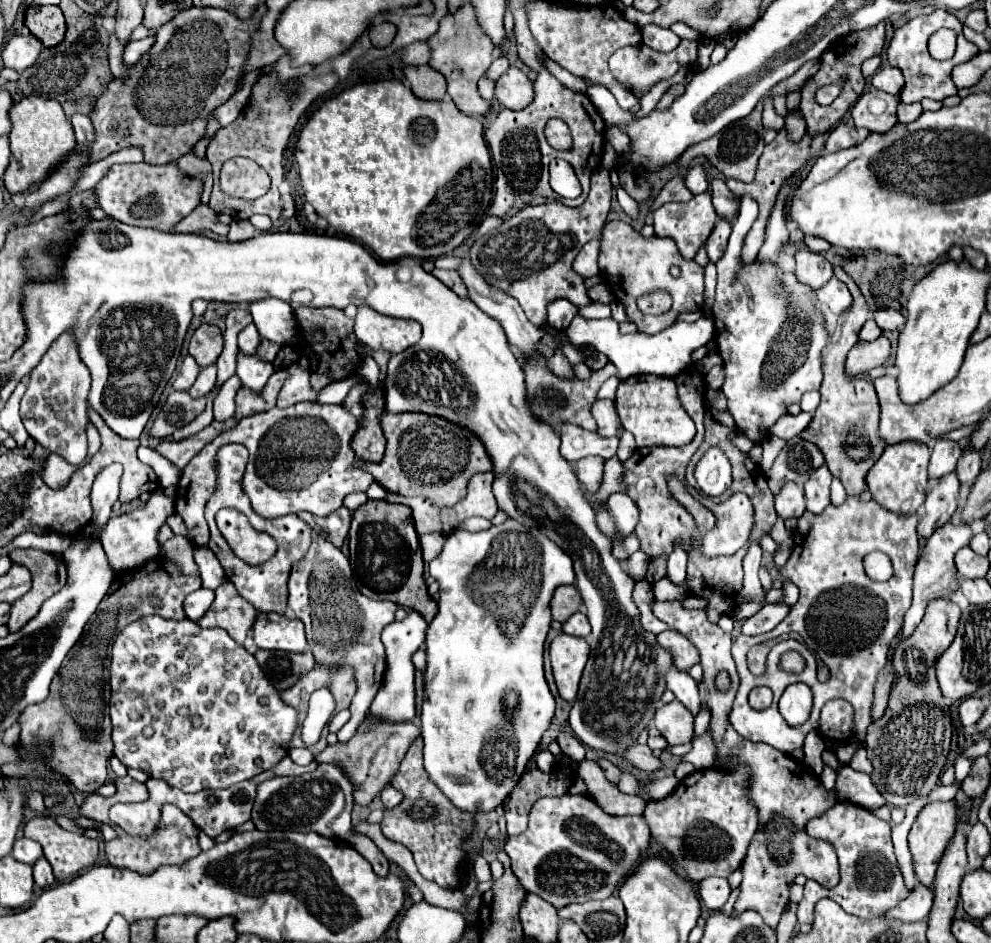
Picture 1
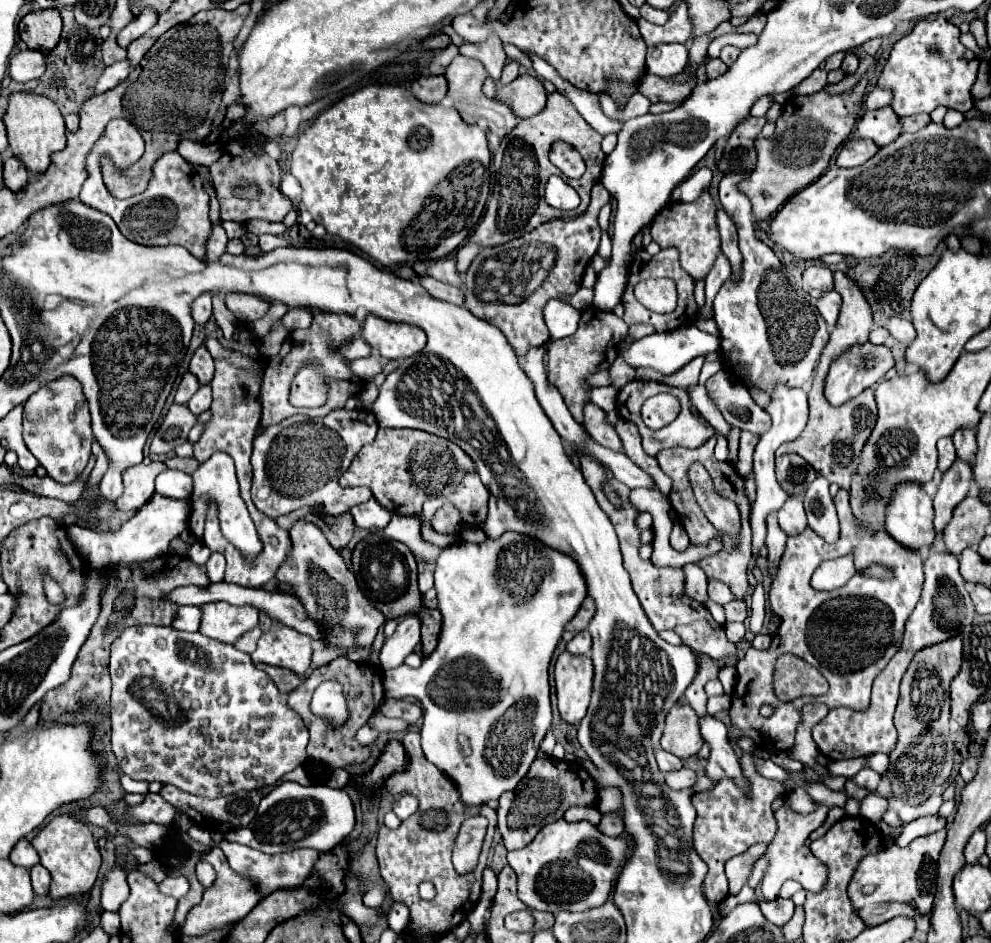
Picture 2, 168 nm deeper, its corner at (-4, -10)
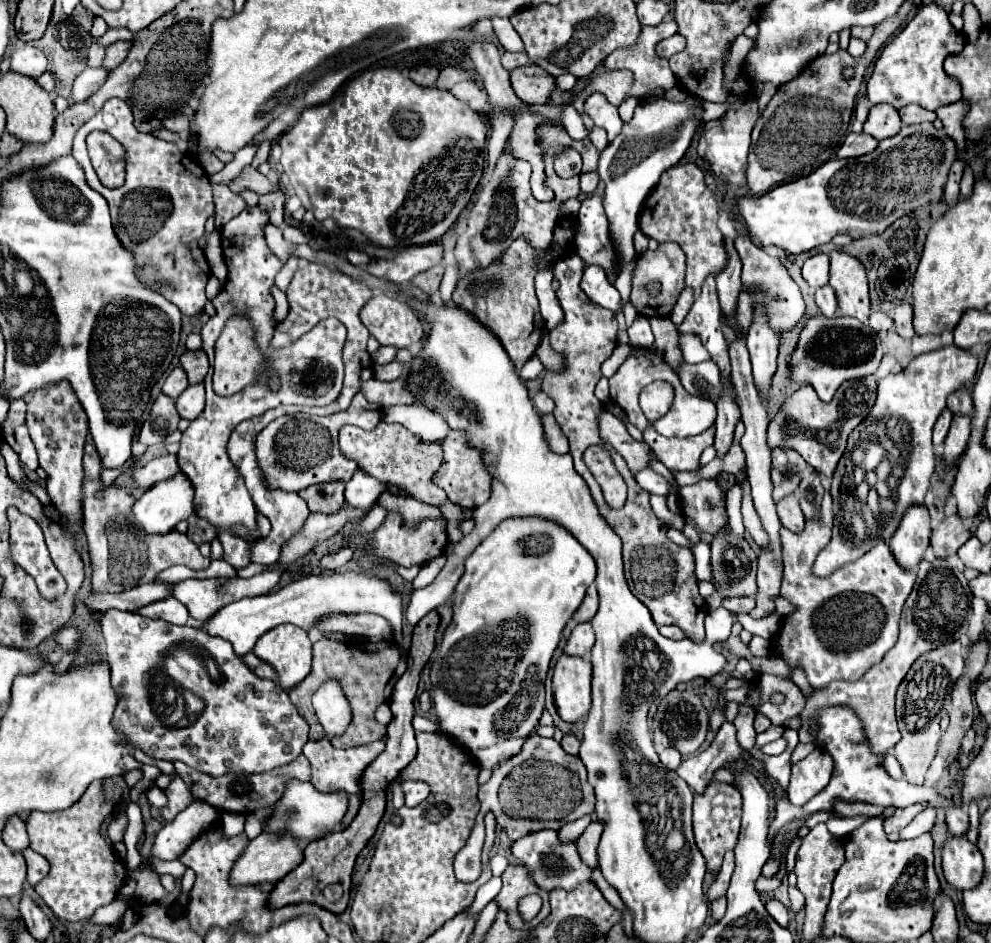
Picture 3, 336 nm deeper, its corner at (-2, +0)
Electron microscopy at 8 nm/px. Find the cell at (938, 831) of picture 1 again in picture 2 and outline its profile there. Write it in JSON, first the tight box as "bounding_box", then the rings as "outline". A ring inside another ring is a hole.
{"bounding_box":[849,830,947,926],"outline":[[[939,830],[929,836],[915,838],[907,848],[887,844],[877,854],[865,856],[849,884],[849,898],[867,926],[877,926],[899,914],[915,918],[917,914],[929,914],[935,896],[937,858],[945,844],[947,830]],[[911,904],[919,912],[911,912]]]}

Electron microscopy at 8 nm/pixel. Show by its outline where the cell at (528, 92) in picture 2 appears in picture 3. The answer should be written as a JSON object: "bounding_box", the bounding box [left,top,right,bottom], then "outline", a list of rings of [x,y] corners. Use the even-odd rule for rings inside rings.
{"bounding_box":[511,64,557,104],"outline":[[[535,64],[515,68],[511,72],[511,86],[525,104],[545,104],[551,92],[557,88],[555,78],[545,74],[545,70]]]}

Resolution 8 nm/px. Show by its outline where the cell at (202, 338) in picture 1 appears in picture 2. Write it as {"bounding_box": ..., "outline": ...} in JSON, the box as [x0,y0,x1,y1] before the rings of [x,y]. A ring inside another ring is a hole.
{"bounding_box":[189,346,215,384],"outline":[[[205,346],[197,348],[195,356],[191,358],[189,370],[199,378],[199,384],[209,384],[209,380],[213,378],[213,372],[215,372],[215,362]]]}

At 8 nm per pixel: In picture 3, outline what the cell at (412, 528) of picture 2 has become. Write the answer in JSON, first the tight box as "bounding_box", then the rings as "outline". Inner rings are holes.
{"bounding_box":[321,546,355,570],"outline":[[[345,546],[345,548],[341,548],[341,550],[335,552],[335,554],[323,556],[323,558],[321,558],[321,568],[327,568],[327,570],[339,570],[339,568],[343,568],[343,566],[353,558],[353,554],[355,554],[355,548]]]}

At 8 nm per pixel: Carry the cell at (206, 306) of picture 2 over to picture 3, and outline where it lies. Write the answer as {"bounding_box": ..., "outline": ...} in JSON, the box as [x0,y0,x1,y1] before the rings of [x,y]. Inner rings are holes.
{"bounding_box":[71,98,215,316],"outline":[[[117,98],[107,100],[105,106],[77,130],[71,154],[83,166],[87,184],[109,202],[113,230],[121,246],[125,246],[137,262],[137,278],[149,288],[155,288],[155,282],[165,282],[159,292],[173,302],[183,316],[203,312],[209,264],[197,240],[203,236],[205,222],[215,212],[215,204],[209,178],[201,164],[189,154],[183,154],[175,144],[151,134],[139,134],[133,126],[131,108]],[[93,130],[111,134],[125,148],[125,184],[121,188],[103,188],[89,162],[85,138]]]}

